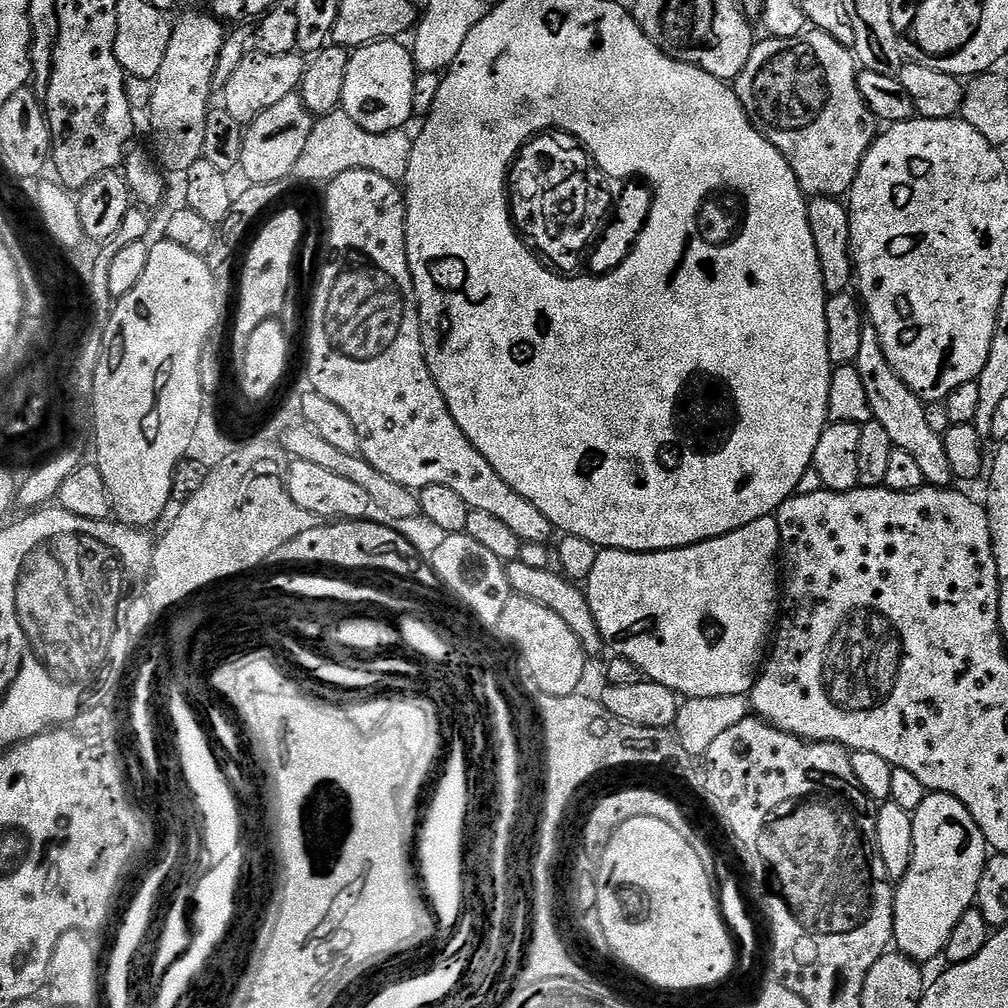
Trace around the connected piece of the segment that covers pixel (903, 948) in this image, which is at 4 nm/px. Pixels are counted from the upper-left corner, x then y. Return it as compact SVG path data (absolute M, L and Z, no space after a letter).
M928 792L922 806L912 813L912 857L908 872L894 888L896 905L894 906L894 944L903 955L911 960L925 962L943 957L946 942L954 934L954 926L962 922L962 914L972 909L978 894L978 882L982 879L982 870L986 866L990 849L978 822L970 818L970 810L950 794Z

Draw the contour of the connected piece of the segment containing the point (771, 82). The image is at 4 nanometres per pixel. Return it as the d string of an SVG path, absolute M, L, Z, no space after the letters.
M805 30L805 32L798 34L794 38L764 38L761 44L760 41L753 43L750 58L746 62L742 74L736 77L734 81L734 91L737 98L740 99L740 105L744 107L744 113L747 114L751 118L752 123L764 133L765 138L788 159L805 197L843 197L852 188L854 178L862 166L862 158L866 154L866 150L870 150L870 146L876 141L878 135L878 121L875 114L870 110L870 106L864 101L862 94L858 90L858 82L856 81L857 75L858 61L854 55L853 49L842 46L842 42L830 38L830 34L826 34L825 32Z

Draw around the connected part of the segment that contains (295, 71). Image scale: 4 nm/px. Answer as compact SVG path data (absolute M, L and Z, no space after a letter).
M253 51L246 54L238 63L237 70L231 75L230 80L222 93L222 107L236 119L237 122L245 126L252 123L262 110L270 110L277 102L282 102L282 98L293 95L299 89L306 60L303 55L291 52L290 54L262 54Z

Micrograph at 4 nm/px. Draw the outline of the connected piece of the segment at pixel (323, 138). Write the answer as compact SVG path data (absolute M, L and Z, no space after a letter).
M337 110L319 117L313 123L310 139L306 141L306 150L302 150L302 158L298 158L298 166L294 173L295 179L305 180L308 184L320 184L338 178L338 174L346 174L346 170L370 170L382 174L382 178L403 182L406 178L406 170L410 170L410 154L412 153L413 137L407 136L407 131L371 132L362 130L350 114Z

